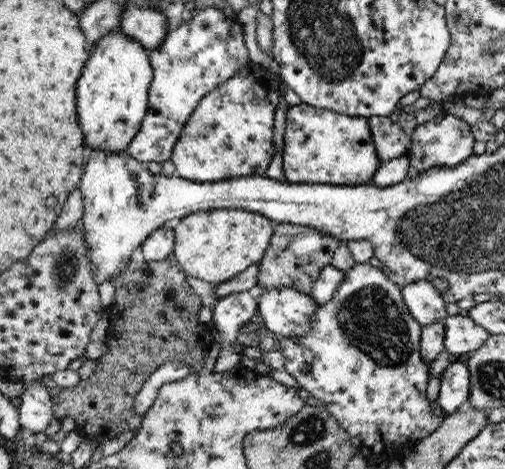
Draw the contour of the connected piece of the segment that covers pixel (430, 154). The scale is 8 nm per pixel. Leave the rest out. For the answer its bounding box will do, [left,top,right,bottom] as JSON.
[406,112,470,172]

